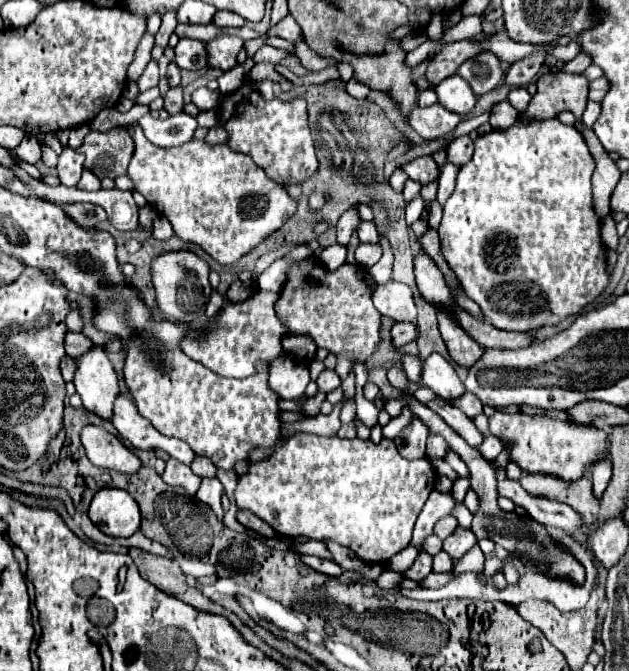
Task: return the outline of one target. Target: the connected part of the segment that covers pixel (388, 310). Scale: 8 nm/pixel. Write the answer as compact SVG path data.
M388 281L384 285L376 285L374 305L376 305L376 309L380 309L382 315L392 317L394 321L414 323L416 315L418 315L410 287L404 283L398 283L398 281Z

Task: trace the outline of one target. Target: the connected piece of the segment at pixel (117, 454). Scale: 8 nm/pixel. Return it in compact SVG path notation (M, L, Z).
M86 425L80 437L88 459L98 467L114 469L120 473L136 473L142 467L142 461L104 427Z

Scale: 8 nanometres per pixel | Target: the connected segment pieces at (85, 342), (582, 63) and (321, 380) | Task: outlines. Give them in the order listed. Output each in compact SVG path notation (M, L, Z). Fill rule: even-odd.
M66 331L66 337L64 337L64 349L66 349L66 355L70 357L78 357L84 349L88 349L92 341L88 337L84 337L82 333L72 333L72 331Z
M580 53L580 55L576 55L572 61L566 61L564 67L562 67L562 71L564 71L564 73L582 73L590 63L592 63L592 61L588 61L588 55Z
M324 369L324 371L318 375L316 383L318 383L318 389L320 389L320 391L326 391L326 393L328 393L328 391L340 387L340 385L342 385L342 379L338 377L338 373L336 373L334 369Z

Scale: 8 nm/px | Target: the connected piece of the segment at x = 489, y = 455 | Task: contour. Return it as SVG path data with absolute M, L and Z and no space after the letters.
M486 435L484 445L480 445L480 449L478 449L478 451L480 451L488 461L494 461L494 459L496 459L496 455L498 455L502 449L504 449L502 439L498 439L496 435Z

